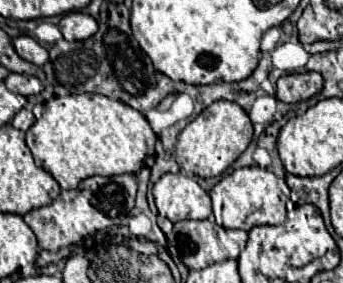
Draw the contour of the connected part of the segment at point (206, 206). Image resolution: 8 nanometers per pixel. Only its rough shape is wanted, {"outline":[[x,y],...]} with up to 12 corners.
{"outline":[[182,173],[152,189],[158,213],[172,223],[208,219],[210,195]]}

